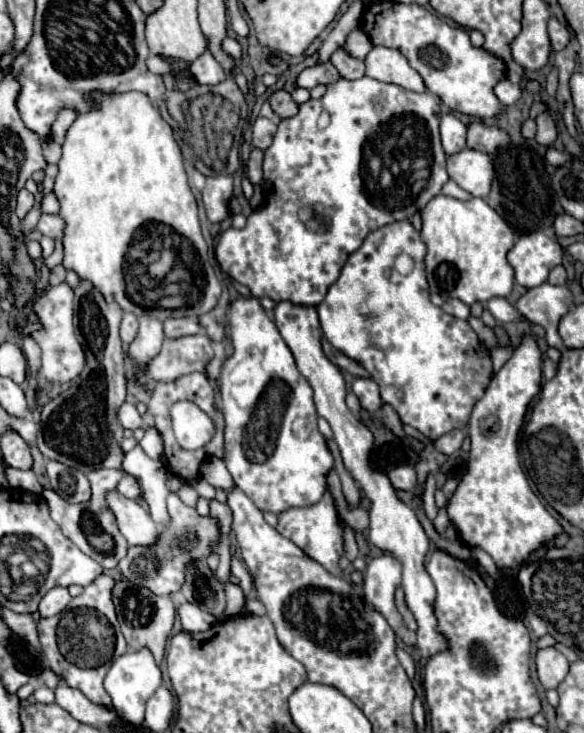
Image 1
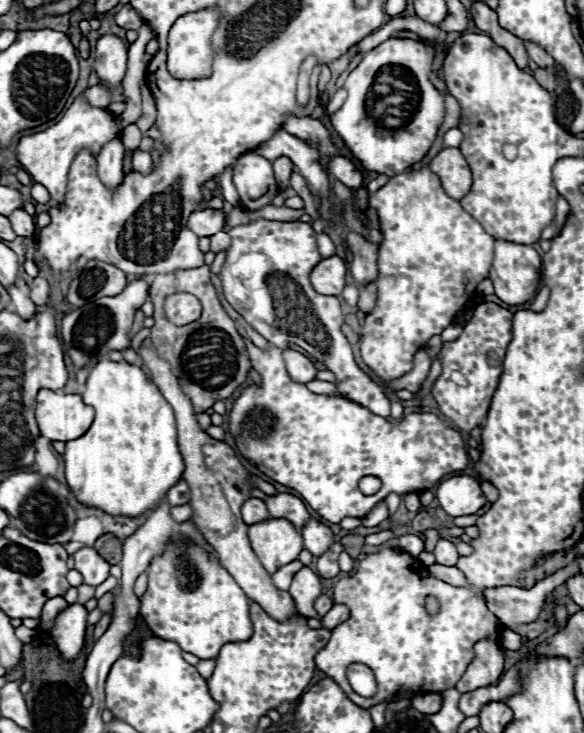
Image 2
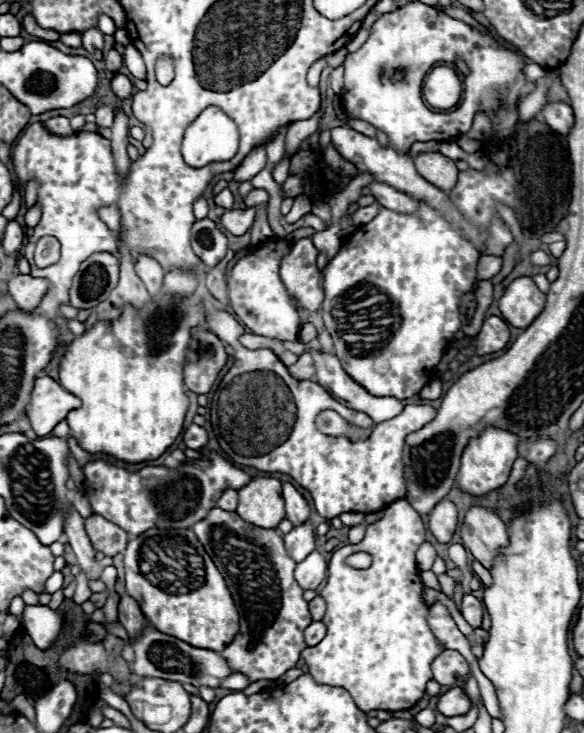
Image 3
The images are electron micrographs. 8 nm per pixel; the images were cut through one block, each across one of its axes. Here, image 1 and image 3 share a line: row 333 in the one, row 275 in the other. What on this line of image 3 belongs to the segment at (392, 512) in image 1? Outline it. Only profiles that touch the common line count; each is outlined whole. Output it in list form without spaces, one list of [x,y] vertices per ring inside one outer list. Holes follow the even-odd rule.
[[[310,238],[296,240],[280,262],[280,278],[302,310],[316,312],[324,300],[322,274],[316,266],[318,250]]]

